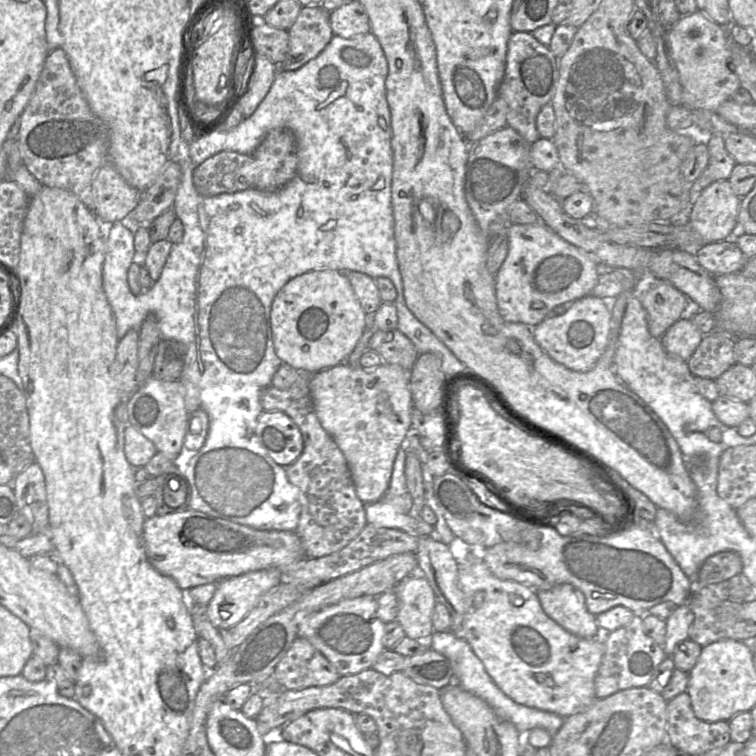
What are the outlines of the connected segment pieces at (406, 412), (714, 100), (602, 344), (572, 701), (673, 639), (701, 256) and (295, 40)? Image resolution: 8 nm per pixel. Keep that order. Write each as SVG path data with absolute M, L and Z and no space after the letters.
M341 363L312 374L309 390L321 426L346 459L358 499L364 505L381 500L388 490L397 452L411 432L410 372L397 364L365 369Z
M696 11L691 15L681 16L668 30L668 40L684 91L695 98L696 107L716 112L740 87L738 76L730 68L732 40L729 28L717 24L701 11Z
M592 294L572 302L561 315L544 319L532 328L540 348L554 361L575 372L587 372L604 353L611 327L610 304Z
M468 553L467 561L459 566L458 579L465 596L465 612L460 628L460 638L467 641L474 654L482 662L488 675L506 696L518 704L551 712L563 718L583 712L598 700L595 696L594 681L604 654L603 634L605 633L598 628L598 636L590 639L569 633L545 614L537 597L537 591L515 581L497 578L490 572L483 560L474 558L470 553Z
M689 602L677 606L674 612L665 620L666 636L662 648L667 657L673 655L681 642L689 639L689 629L693 620L694 615Z
M733 237L704 244L698 250L696 259L713 276L739 272L747 261Z
M309 5L301 11L290 29L288 52L279 70L294 71L316 58L334 36L329 13L321 5Z

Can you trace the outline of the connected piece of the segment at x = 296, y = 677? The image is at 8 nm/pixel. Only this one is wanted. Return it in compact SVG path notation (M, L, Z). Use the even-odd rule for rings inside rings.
M301 637L296 638L277 664L274 676L282 690L329 686L341 677L327 658Z

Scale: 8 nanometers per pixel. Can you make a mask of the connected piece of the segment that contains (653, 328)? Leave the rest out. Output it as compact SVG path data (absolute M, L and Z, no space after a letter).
M657 281L642 292L640 302L646 311L650 334L660 339L684 315L687 297L672 284Z

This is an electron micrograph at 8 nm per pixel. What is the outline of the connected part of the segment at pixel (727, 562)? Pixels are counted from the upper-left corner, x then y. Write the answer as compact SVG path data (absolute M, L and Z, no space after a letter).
M724 551L708 557L697 573L697 585L706 586L726 581L742 571L742 561L738 553Z

